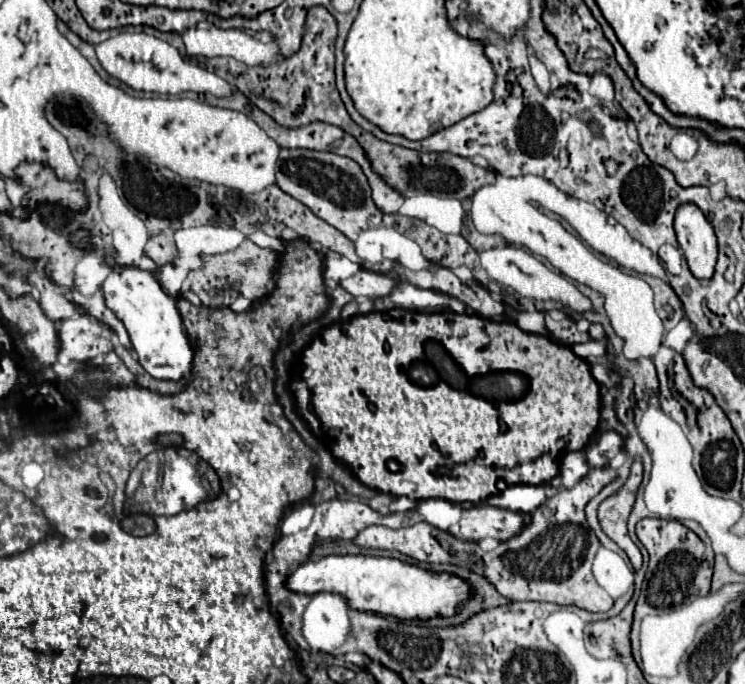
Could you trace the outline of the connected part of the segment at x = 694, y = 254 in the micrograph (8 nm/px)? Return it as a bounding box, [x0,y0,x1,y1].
[673,203,717,279]

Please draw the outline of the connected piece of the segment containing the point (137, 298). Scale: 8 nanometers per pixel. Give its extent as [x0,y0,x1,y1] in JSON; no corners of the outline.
[105,267,193,381]

